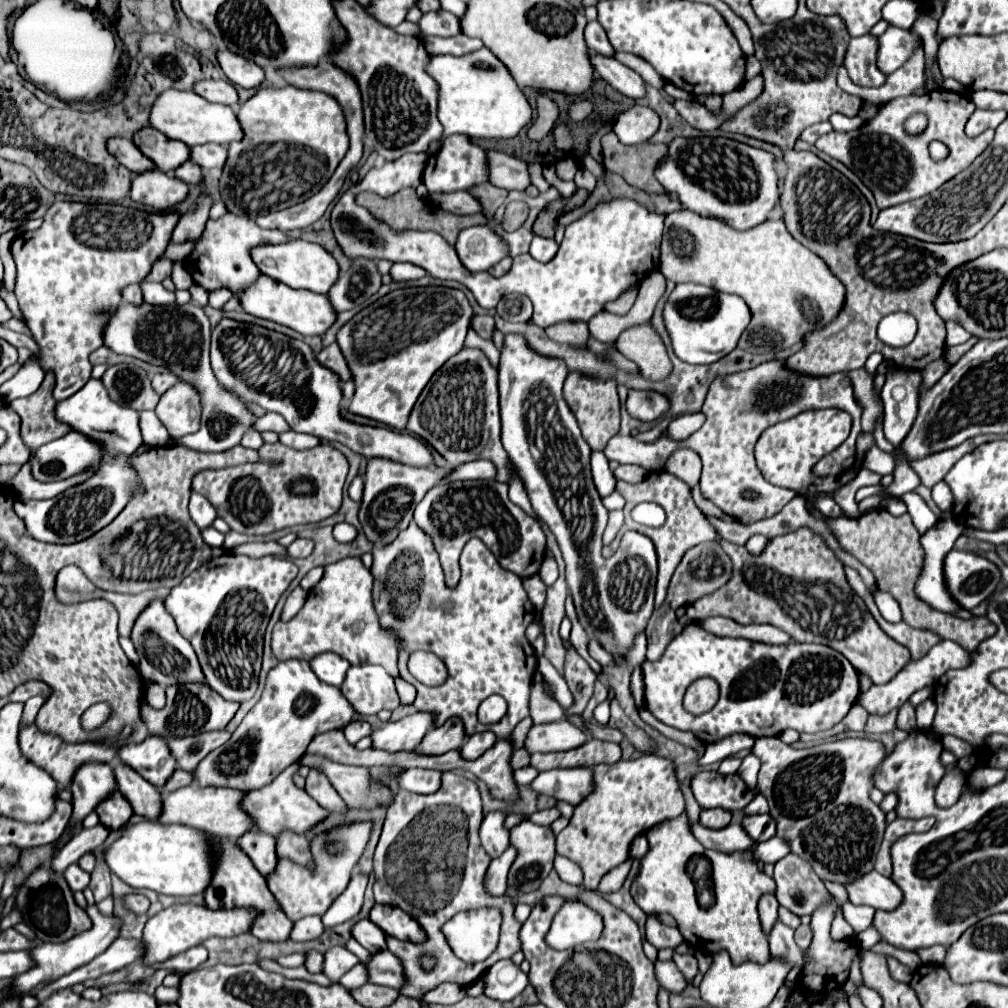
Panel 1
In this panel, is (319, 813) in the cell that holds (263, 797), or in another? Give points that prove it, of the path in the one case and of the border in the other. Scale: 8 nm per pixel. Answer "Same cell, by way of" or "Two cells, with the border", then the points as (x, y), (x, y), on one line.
Same cell, by way of (269, 792), (291, 807)

